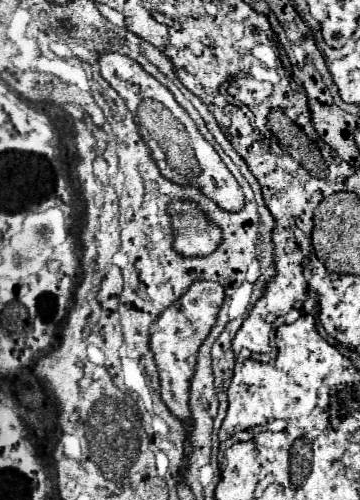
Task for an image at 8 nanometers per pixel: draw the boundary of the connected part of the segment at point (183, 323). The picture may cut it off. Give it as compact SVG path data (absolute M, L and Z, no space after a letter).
M207 280L193 282L177 302L173 302L159 314L159 318L155 320L155 328L149 336L149 348L153 352L161 382L161 400L165 402L169 412L185 426L187 432L193 428L193 414L189 408L189 386L197 366L197 352L209 334L209 324L213 328L217 320L217 312L223 304L223 298L225 292L221 284Z

